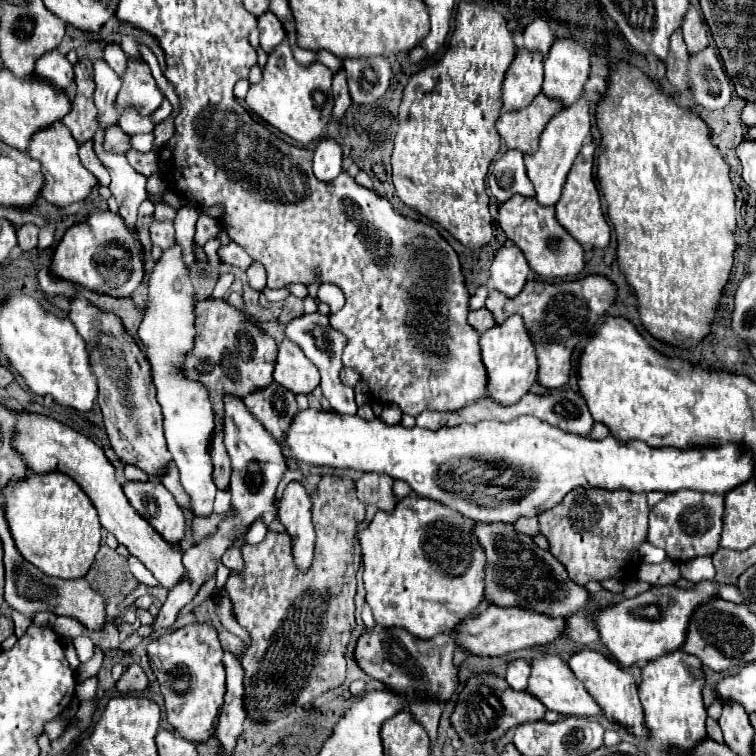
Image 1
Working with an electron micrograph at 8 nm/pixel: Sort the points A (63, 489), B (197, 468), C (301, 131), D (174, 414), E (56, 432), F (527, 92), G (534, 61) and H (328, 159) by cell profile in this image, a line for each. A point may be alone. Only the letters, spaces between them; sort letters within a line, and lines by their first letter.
A
B D
C
E
F G
H

